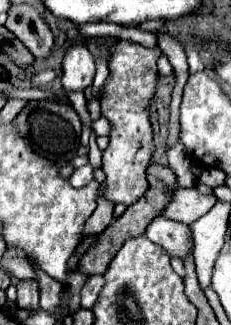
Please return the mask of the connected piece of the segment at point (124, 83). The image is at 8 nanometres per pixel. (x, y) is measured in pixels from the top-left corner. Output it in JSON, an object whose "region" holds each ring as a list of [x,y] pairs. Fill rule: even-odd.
{"region":[[[117,42],[109,62],[109,78],[101,90],[101,112],[113,124],[109,132],[109,146],[103,152],[103,172],[105,172],[105,190],[103,196],[113,204],[131,206],[149,190],[145,178],[145,168],[151,162],[153,152],[153,134],[147,116],[147,104],[155,92],[157,80],[157,58],[159,50],[149,50],[135,42]]]}

